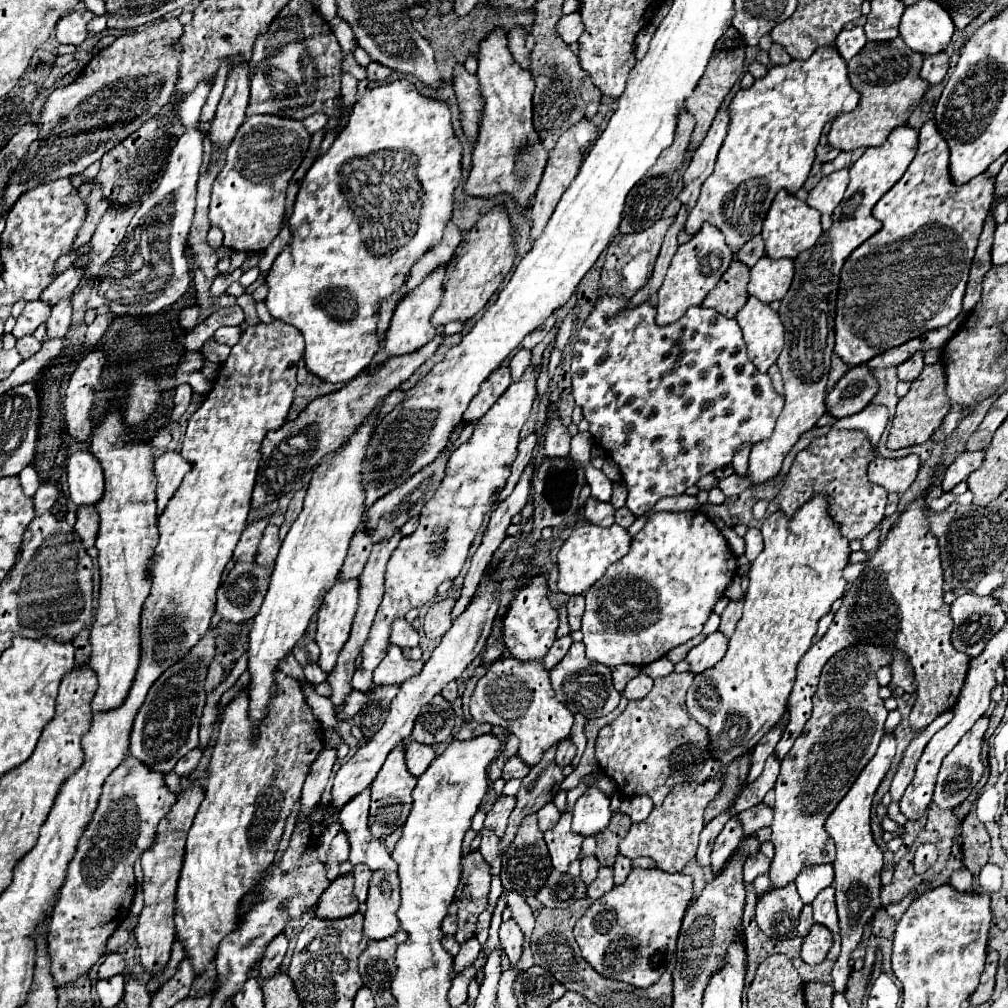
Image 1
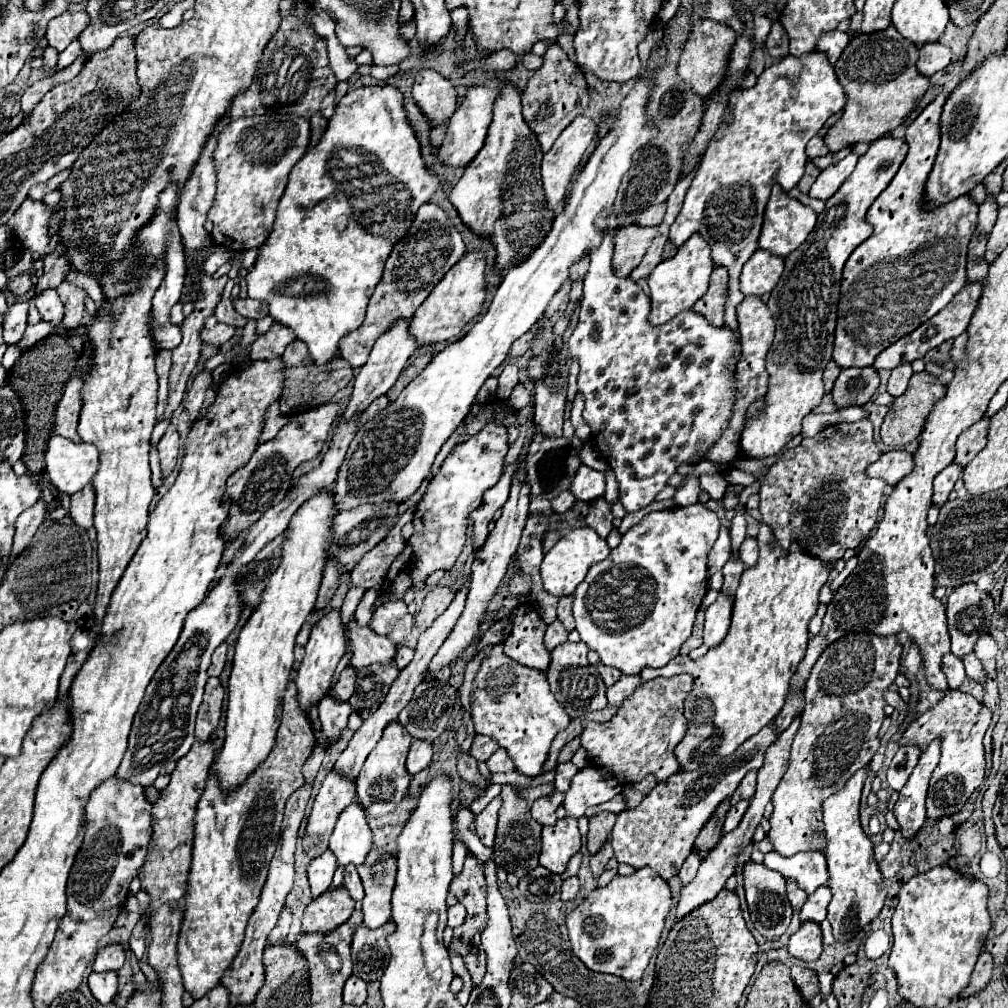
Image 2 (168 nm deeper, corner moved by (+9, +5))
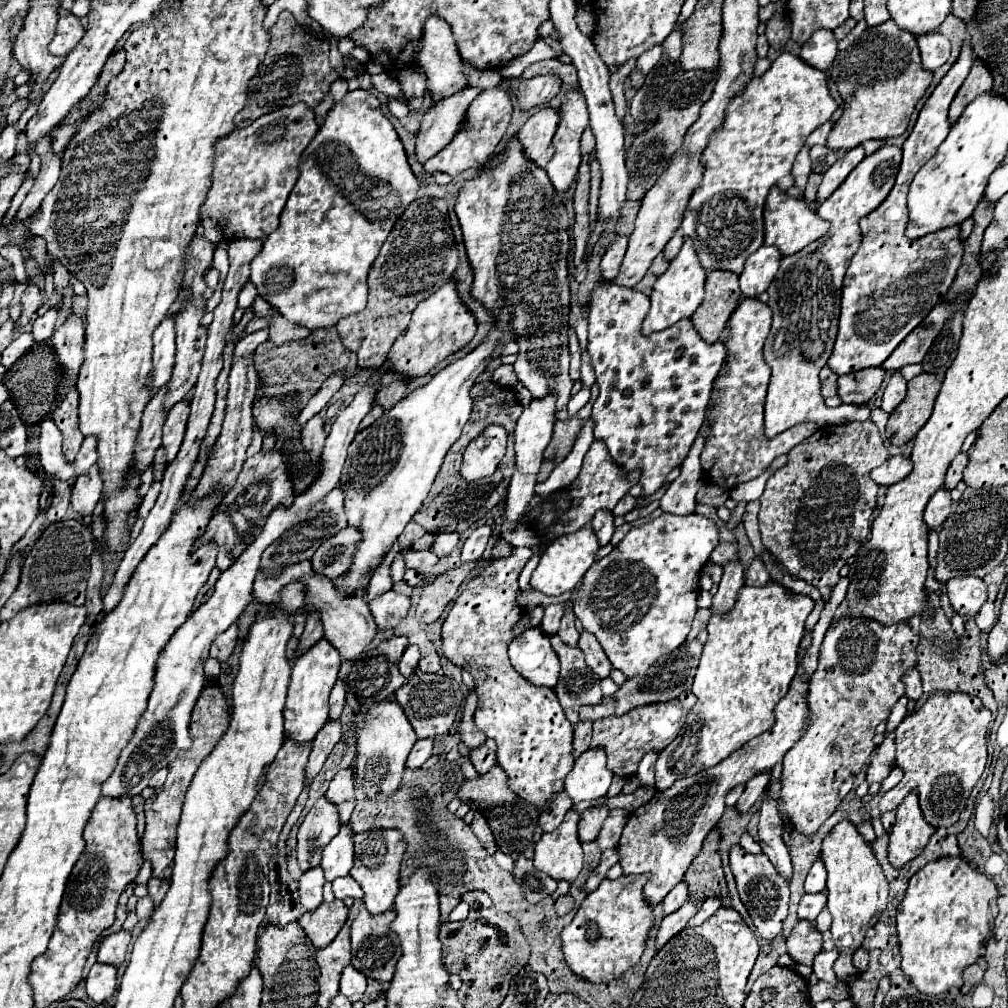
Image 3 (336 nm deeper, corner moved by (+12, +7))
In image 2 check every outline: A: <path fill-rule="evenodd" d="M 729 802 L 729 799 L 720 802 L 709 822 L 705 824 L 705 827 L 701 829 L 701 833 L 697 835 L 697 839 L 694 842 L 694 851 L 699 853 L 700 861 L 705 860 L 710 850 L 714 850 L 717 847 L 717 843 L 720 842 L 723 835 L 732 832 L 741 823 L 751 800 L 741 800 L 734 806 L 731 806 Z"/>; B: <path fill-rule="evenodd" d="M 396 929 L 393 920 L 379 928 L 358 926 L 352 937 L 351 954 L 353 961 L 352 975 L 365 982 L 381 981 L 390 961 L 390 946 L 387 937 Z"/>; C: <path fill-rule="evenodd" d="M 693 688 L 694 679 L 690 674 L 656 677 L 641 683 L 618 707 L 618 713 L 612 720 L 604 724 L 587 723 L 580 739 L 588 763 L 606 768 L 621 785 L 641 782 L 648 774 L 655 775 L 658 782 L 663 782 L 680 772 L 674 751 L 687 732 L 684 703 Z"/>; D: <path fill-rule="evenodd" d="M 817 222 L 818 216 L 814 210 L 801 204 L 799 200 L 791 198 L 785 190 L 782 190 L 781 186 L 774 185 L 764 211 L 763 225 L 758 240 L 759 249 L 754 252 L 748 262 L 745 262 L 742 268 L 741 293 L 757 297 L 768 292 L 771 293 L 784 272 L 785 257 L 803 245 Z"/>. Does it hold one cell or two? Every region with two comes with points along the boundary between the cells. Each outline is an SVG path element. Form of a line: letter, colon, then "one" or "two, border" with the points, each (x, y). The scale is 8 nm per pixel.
A: two, border (731, 806), (725, 814), (722, 825), (723, 834)
B: one
C: one
D: two, border (759, 249), (767, 249), (784, 258)

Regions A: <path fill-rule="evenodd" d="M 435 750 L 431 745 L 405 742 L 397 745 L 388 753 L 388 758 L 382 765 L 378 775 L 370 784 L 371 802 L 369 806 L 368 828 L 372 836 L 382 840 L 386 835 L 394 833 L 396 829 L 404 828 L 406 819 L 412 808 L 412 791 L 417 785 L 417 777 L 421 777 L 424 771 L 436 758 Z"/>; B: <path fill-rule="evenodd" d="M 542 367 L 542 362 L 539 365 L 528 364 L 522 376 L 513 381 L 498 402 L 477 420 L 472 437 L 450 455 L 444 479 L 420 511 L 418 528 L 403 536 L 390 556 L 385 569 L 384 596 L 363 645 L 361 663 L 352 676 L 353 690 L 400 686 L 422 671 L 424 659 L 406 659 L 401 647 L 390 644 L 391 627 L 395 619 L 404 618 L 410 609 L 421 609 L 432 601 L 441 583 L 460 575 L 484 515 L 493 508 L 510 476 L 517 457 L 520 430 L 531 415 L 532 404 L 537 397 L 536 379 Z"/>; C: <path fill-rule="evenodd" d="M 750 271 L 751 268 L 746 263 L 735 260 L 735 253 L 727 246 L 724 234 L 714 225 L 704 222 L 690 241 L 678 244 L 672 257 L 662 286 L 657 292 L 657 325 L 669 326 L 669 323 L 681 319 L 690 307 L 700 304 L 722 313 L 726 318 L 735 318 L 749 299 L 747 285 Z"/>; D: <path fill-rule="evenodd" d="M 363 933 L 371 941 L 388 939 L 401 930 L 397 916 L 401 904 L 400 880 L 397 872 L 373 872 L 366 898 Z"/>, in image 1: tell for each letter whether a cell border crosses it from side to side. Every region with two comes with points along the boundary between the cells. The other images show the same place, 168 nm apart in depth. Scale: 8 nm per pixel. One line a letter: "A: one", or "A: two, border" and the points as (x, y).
A: two, border (404, 743), (405, 767), (416, 778)
B: two, border (390, 645), (386, 648), (381, 661), (373, 670), (373, 685)
C: two, border (734, 259), (717, 281), (701, 303)
D: one

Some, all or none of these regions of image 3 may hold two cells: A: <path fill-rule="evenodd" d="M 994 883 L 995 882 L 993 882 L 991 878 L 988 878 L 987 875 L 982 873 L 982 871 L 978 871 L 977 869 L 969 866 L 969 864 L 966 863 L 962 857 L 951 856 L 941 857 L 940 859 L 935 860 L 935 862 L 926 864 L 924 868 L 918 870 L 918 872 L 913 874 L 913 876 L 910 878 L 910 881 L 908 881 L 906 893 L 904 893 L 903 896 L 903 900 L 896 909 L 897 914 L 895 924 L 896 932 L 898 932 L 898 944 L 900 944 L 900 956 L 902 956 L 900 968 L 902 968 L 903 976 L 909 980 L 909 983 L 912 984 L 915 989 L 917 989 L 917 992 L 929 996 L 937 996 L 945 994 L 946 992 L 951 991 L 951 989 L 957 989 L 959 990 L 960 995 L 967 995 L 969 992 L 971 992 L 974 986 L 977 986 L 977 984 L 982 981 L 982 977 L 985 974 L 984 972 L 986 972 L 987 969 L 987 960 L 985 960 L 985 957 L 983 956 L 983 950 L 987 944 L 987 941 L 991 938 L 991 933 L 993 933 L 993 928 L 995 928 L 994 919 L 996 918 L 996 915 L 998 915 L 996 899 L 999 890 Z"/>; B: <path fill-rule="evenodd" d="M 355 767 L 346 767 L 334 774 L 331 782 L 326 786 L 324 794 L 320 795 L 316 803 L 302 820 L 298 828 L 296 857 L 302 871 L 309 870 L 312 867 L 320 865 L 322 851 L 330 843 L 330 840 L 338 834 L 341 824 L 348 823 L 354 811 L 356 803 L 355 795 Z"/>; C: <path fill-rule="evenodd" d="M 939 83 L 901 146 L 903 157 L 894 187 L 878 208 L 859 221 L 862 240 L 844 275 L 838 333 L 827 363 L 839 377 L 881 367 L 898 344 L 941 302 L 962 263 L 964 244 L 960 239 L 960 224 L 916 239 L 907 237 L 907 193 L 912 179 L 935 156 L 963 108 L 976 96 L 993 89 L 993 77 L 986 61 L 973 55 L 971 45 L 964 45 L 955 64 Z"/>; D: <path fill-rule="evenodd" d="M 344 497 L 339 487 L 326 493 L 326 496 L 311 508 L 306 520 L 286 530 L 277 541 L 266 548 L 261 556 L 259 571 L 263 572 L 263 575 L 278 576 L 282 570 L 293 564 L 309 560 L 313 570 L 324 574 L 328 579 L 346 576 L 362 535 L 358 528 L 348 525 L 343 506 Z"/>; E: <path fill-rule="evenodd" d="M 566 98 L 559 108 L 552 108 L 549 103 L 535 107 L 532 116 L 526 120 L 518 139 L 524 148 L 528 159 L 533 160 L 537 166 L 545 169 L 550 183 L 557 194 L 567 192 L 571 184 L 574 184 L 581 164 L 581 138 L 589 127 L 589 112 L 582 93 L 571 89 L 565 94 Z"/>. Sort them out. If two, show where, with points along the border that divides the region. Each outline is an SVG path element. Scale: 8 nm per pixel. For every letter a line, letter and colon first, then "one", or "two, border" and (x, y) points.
A: two, border (982, 956), (979, 956), (962, 972), (962, 984), (959, 991)
B: two, border (323, 794), (337, 807), (341, 823)
C: two, border (975, 57), (965, 78), (949, 103), (948, 119), (950, 123)
D: two, border (347, 525), (332, 535), (327, 536), (313, 552), (311, 560)
E: two, border (559, 106), (561, 116), (555, 133), (551, 138), (554, 151), (545, 164), (545, 168)

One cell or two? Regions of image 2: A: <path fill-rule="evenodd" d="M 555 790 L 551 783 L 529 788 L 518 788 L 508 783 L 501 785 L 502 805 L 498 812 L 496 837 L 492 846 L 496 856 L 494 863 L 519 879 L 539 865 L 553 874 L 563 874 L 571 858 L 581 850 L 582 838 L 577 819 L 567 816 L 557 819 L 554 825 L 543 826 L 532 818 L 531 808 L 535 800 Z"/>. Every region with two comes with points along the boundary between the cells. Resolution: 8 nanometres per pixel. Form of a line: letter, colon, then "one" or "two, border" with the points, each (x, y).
A: two, border (543, 826), (539, 840), (541, 845), (538, 862), (540, 864)

